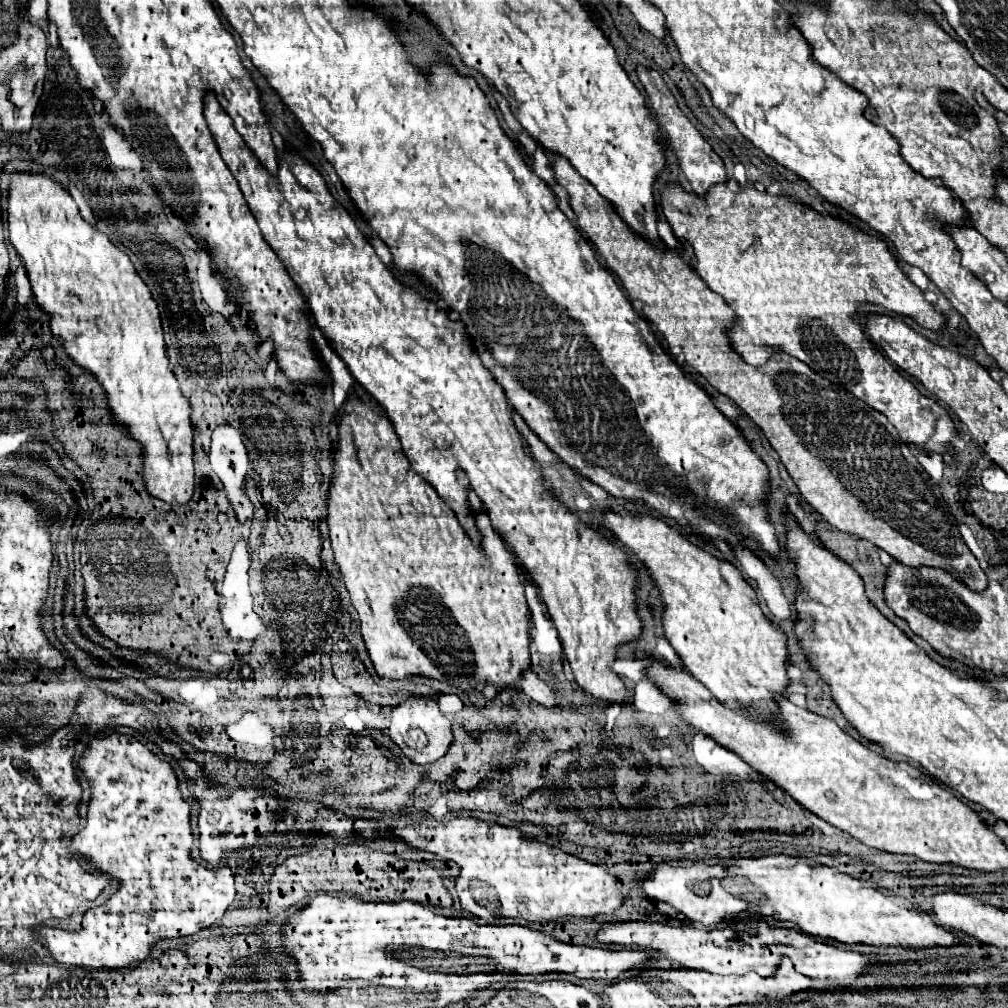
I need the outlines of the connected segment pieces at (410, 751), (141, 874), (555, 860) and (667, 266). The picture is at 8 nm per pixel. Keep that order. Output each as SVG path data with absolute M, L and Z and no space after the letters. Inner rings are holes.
M409 694L391 710L389 736L415 764L431 764L431 762L439 760L447 752L447 748L453 740L451 722L449 722L449 718L445 718L441 714L435 698L417 696L417 694Z
M105 732L103 736L91 738L77 764L81 776L89 782L91 798L87 824L79 836L71 836L69 850L89 860L103 874L115 878L119 882L119 888L115 894L109 896L105 904L90 909L87 915L85 913L79 932L65 932L59 928L41 926L39 936L45 938L51 956L57 962L71 966L125 968L133 962L145 960L151 946L159 938L195 934L221 920L225 910L235 900L235 874L229 866L201 868L201 864L193 860L193 834L189 822L191 804L183 798L179 790L175 768L157 754L153 754L135 736L123 732Z
M457 816L447 824L421 818L413 826L399 828L391 834L407 842L421 842L421 850L457 862L459 876L455 878L455 890L461 906L469 906L465 908L469 914L489 924L495 916L541 922L563 916L613 914L623 900L615 878L603 868L565 854L561 848L543 840L525 836L513 826L483 822L473 816Z
M553 154L551 168L557 182L569 188L569 200L571 208L577 214L579 228L585 232L591 244L597 246L607 268L621 278L629 298L641 302L643 314L663 334L663 338L669 344L669 352L683 354L687 364L691 364L699 374L703 374L713 388L731 398L763 430L771 448L779 454L783 466L797 484L801 496L833 528L849 532L859 538L867 538L871 544L883 548L887 554L891 554L895 560L907 566L925 564L925 566L943 568L951 572L957 580L967 582L969 588L977 590L985 588L985 572L981 570L977 558L969 552L969 548L961 540L955 518L949 510L949 504L941 488L935 486L933 478L921 468L917 458L909 452L909 446L899 438L895 428L891 428L891 424L881 412L877 412L869 404L849 394L849 390L845 390L843 386L831 384L819 372L811 370L807 364L799 362L797 358L785 352L775 352L767 360L767 364L759 368L749 366L739 354L733 352L725 336L725 328L729 328L735 322L735 312L717 292L713 292L695 274L695 270L689 268L681 252L667 246L655 246L651 240L633 232L623 222L623 218L619 218L611 202L607 202L607 198L603 198L595 186L583 180L567 158ZM795 380L803 380L803 392L795 392Z

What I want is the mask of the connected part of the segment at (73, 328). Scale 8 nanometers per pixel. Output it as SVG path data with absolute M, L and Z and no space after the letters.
M11 172L9 174L9 194L7 194L7 212L9 212L9 240L11 244L17 248L25 268L27 268L27 276L29 276L29 282L31 282L31 290L33 290L33 296L37 300L37 304L51 314L51 330L53 334L57 334L63 344L65 344L65 352L83 368L87 368L91 374L97 376L97 380L103 384L103 390L107 392L107 398L109 398L109 408L113 410L113 416L117 422L123 422L131 428L131 436L135 440L139 440L143 444L143 452L145 452L145 482L147 482L147 490L169 502L169 504L183 504L187 502L191 496L193 496L193 488L195 488L195 482L193 482L193 428L191 428L191 408L189 408L189 402L187 398L181 394L179 390L179 384L177 384L177 378L175 374L169 370L169 360L165 356L165 342L163 342L163 328L161 328L161 318L159 318L159 310L157 310L157 302L153 300L153 294L149 290L149 286L143 282L143 278L137 274L133 262L129 260L127 252L123 252L121 248L117 248L105 234L101 234L93 224L89 224L75 200L71 198L71 194L63 188L61 182L53 180L51 176L47 174L41 174L41 172Z

